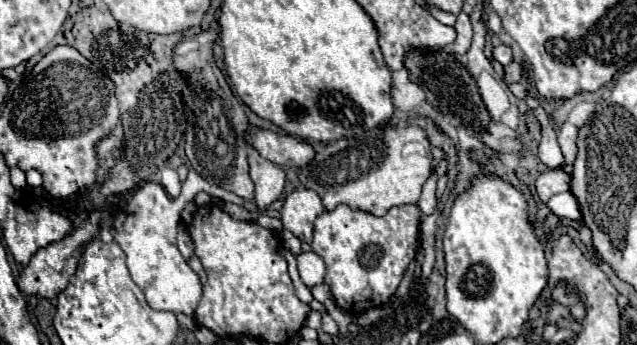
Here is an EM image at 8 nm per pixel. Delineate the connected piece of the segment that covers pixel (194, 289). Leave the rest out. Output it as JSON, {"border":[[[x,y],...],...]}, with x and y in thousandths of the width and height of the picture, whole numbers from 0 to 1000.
{"border":[[[298,493],[295,522],[289,528],[279,574],[267,574],[251,533],[229,528],[226,539],[210,551],[201,591],[192,603],[192,614],[176,643],[176,678],[201,748],[201,783],[207,794],[207,812],[220,829],[232,881],[242,899],[264,899],[273,910],[286,904],[292,916],[305,916],[308,887],[317,864],[317,817],[314,817],[311,794],[295,771],[295,759],[276,719],[276,667],[283,649],[283,609],[314,551],[327,557],[330,568],[342,568],[355,586],[380,591],[389,609],[402,609],[399,586],[383,586],[370,562],[361,562],[358,551],[349,551],[345,539],[323,528],[317,510],[311,510],[305,493]]]}

